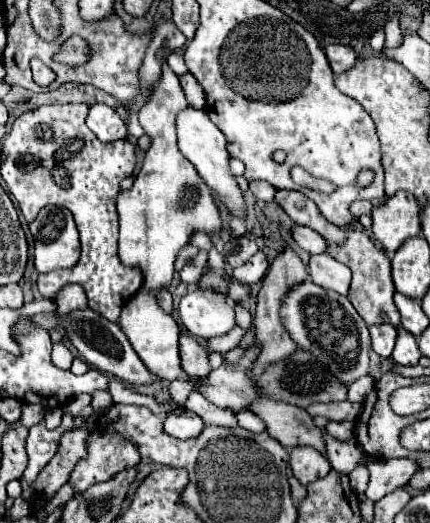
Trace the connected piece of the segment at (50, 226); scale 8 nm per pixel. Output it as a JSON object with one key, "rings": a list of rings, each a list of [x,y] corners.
{"rings":[[[47,205],[39,211],[39,217],[29,225],[35,239],[35,269],[39,273],[49,273],[55,269],[71,269],[79,261],[79,231],[75,227],[73,215],[65,207]]]}

